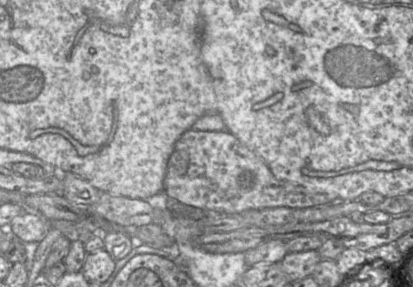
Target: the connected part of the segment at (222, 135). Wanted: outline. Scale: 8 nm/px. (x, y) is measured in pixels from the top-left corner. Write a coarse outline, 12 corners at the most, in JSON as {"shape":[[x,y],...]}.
{"shape":[[189,129],[163,198],[203,211],[331,202],[229,131]]}

